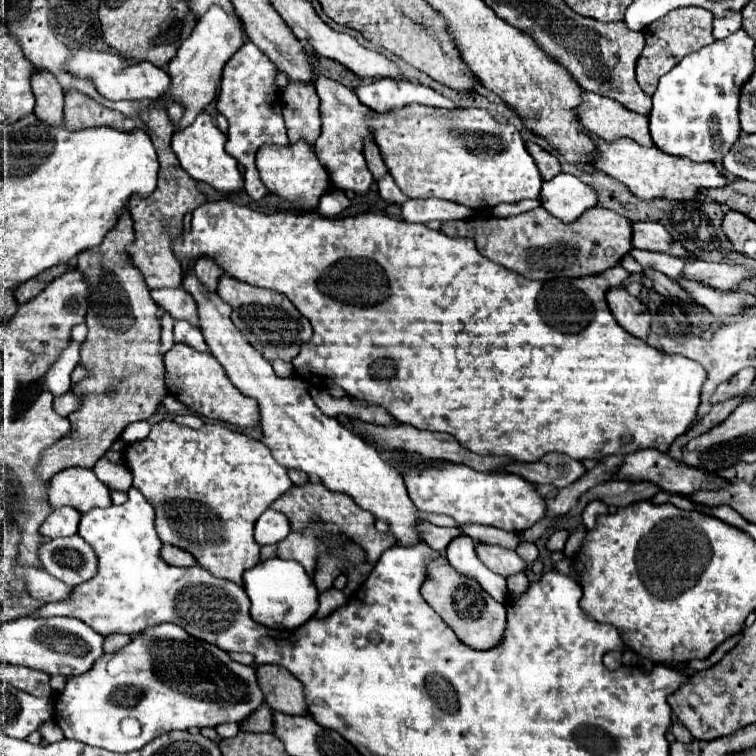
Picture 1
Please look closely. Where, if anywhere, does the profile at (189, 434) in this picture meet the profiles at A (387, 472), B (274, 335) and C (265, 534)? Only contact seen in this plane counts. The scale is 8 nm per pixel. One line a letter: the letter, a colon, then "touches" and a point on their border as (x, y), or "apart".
A: touches (272, 455)
B: apart
C: touches (254, 526)

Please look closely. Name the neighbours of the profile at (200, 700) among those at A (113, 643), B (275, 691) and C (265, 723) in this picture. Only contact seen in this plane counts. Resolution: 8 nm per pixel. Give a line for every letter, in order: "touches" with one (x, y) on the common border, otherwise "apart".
A: touches (119, 649)
B: touches (258, 684)
C: touches (251, 713)

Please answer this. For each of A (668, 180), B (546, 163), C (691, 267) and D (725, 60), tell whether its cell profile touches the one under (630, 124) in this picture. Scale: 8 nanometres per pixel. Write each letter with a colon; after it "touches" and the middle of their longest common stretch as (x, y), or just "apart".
A: touches (621, 138)
B: apart
C: apart
D: touches (649, 130)

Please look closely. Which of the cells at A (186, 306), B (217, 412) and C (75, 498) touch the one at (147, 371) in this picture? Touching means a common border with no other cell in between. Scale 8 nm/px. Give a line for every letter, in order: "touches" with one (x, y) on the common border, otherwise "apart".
A: touches (154, 301)
B: touches (164, 375)
C: touches (69, 467)

